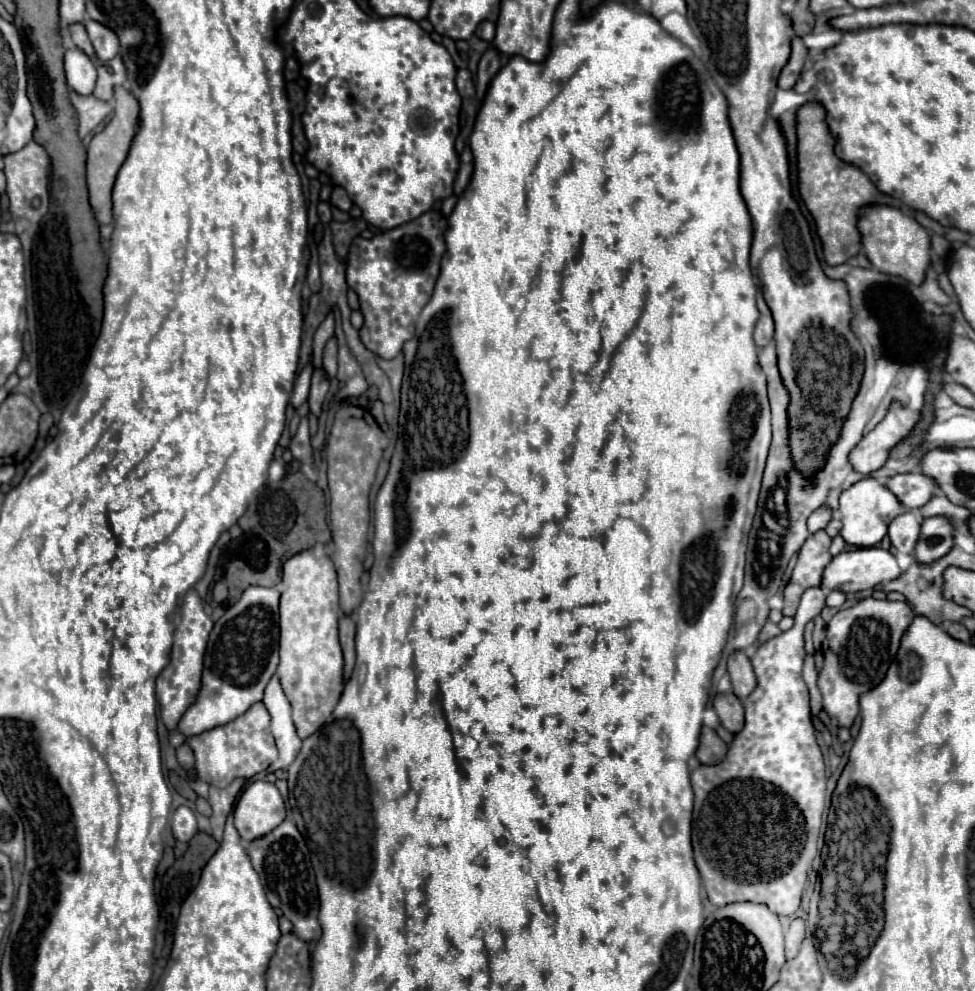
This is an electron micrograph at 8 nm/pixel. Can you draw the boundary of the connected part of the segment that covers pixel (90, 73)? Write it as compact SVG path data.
M76 47L66 49L64 57L64 69L66 69L66 81L68 87L80 95L92 95L96 85L96 65L84 57Z

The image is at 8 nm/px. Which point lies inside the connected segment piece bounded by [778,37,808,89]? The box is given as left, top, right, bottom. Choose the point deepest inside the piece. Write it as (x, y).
(788, 75)

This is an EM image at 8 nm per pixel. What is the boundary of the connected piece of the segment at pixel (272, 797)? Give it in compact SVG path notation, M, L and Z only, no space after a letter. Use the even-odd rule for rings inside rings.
M254 781L240 795L234 809L234 825L244 841L270 833L286 817L286 807L274 783Z

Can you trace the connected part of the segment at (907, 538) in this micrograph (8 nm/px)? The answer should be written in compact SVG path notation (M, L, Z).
M912 511L894 517L892 523L888 525L888 537L900 553L912 553L918 535L920 535L920 521L916 521Z

